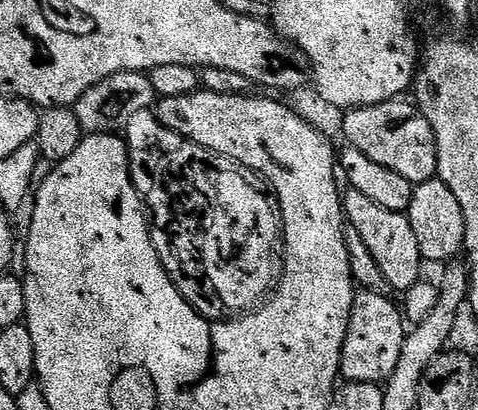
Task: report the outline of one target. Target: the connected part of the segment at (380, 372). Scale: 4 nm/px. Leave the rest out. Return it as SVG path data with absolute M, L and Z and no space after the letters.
M364 288L356 291L358 294L353 298L353 307L349 310L349 327L345 330L345 343L341 346L341 374L346 383L350 382L377 382L386 377L387 371L394 365L397 358L403 331L401 332L402 311L387 298L384 293L367 290Z

